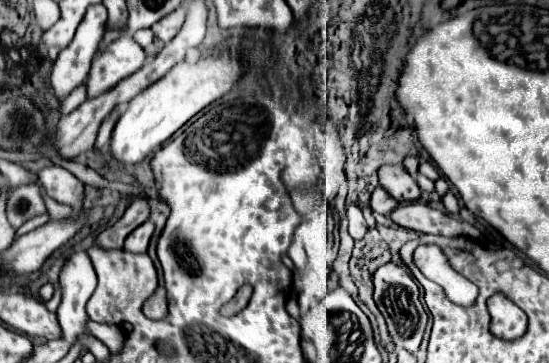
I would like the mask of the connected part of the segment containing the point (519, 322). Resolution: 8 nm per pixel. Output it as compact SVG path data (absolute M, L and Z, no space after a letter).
M494 295L488 299L488 311L490 311L490 331L498 339L512 341L520 339L528 331L528 317L526 313L516 307L510 299L504 295Z

